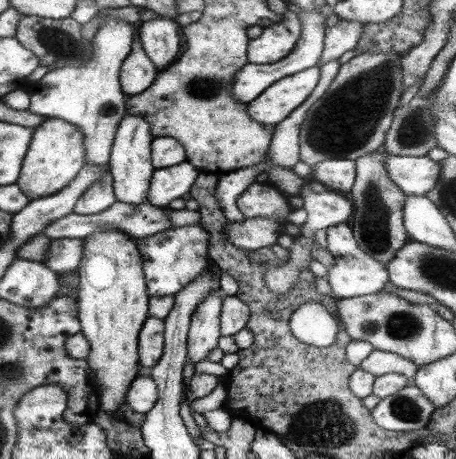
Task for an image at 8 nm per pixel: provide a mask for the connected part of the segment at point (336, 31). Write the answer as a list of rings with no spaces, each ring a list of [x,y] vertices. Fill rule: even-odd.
[[[340,20],[335,26],[326,28],[326,38],[321,61],[318,68],[331,60],[338,60],[345,52],[357,47],[364,30],[361,22],[347,22]]]

